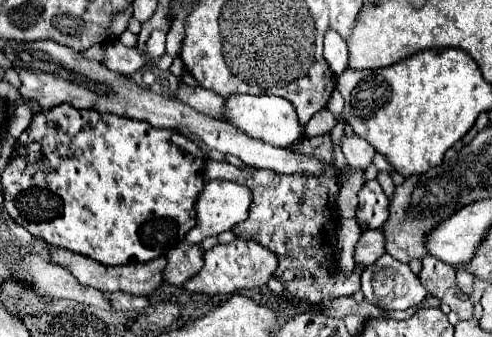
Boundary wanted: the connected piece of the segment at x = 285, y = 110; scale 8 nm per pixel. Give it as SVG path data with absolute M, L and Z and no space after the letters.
M234 95L224 101L224 121L234 125L236 129L244 131L246 135L268 141L270 145L280 145L280 147L290 147L294 145L300 135L304 135L304 129L298 123L294 105L282 97L272 97L272 95Z

